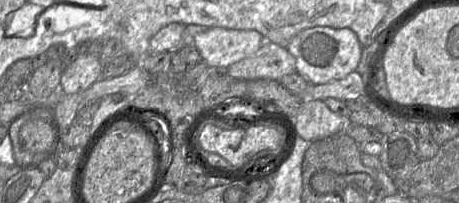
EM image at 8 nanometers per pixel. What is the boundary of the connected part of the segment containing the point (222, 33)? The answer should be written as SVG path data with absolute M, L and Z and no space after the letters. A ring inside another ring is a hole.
M209 27L194 38L202 61L213 70L224 71L230 65L257 52L266 41L256 30Z

